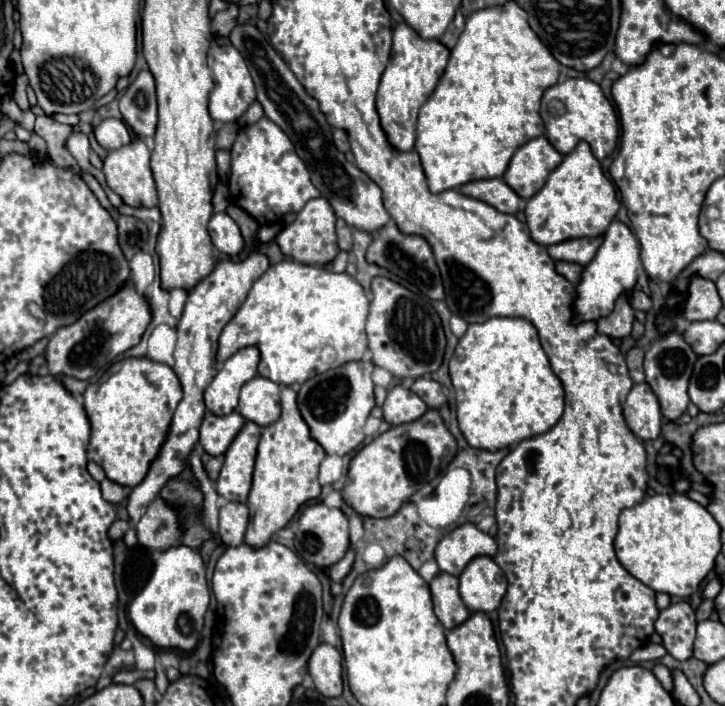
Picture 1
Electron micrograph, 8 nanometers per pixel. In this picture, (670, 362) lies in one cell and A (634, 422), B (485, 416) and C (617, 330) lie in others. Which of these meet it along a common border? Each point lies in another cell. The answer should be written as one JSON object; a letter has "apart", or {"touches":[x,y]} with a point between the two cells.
{"A":{"touches":[657,399]},"B":"apart","C":"apart"}

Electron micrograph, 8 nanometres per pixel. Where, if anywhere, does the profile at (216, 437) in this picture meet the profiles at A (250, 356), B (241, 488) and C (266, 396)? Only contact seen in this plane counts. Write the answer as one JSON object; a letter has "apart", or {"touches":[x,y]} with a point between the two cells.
{"A":{"touches":[221,415]},"B":{"touches":[234,438]},"C":{"touches":[240,414]}}

